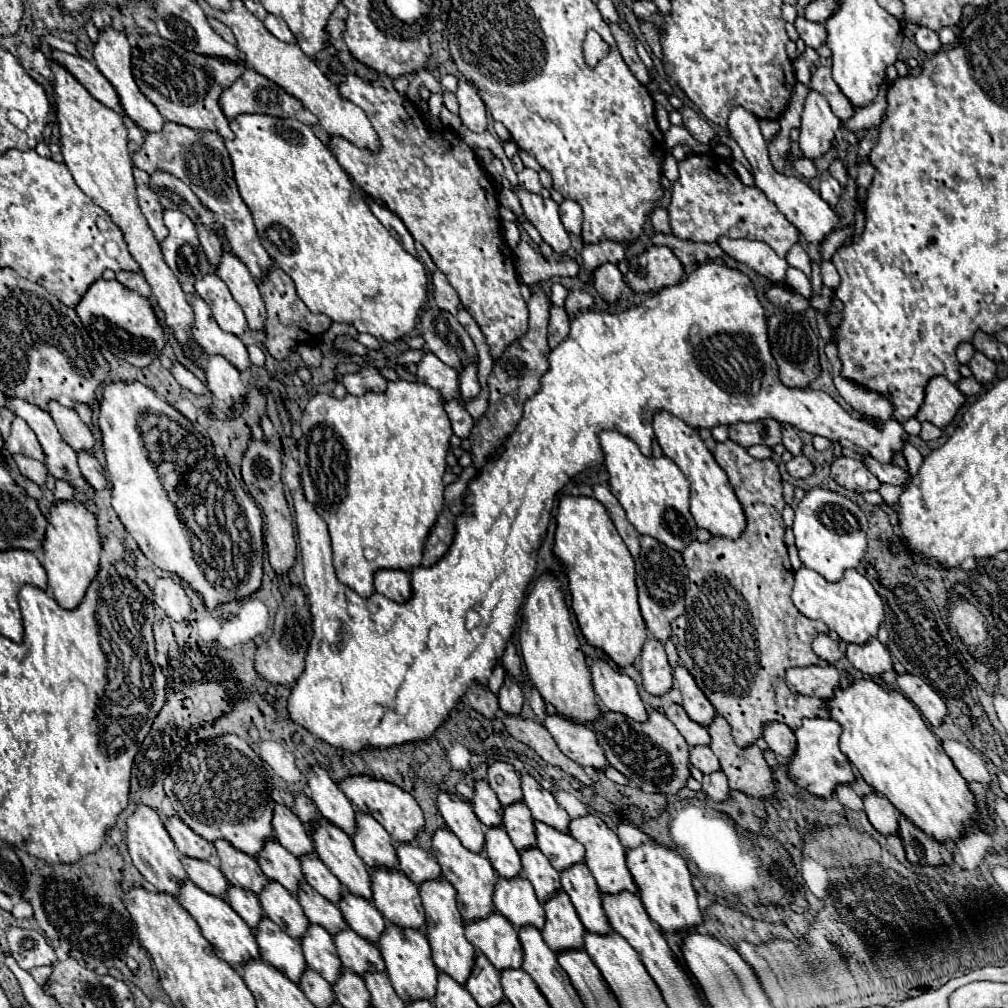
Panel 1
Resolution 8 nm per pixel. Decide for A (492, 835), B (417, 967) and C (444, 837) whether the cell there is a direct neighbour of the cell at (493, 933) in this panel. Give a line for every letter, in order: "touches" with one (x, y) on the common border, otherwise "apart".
A: apart
B: apart
C: touches (481, 918)

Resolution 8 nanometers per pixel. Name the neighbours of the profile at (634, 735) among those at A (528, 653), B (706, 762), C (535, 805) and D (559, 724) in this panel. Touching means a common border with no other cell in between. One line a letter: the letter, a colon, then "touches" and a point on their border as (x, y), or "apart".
A: touches (596, 717)
B: touches (689, 757)
C: apart
D: touches (599, 744)

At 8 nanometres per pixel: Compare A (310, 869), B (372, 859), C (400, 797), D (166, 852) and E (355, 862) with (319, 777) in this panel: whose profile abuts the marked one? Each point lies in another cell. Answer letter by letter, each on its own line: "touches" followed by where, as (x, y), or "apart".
A: apart
B: touches (356, 823)
C: touches (346, 796)
D: apart
E: touches (336, 826)

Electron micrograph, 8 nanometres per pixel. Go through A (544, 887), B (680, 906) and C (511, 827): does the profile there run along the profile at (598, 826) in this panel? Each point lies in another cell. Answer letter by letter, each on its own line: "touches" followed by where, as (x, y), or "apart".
A: apart
B: touches (630, 873)
C: apart

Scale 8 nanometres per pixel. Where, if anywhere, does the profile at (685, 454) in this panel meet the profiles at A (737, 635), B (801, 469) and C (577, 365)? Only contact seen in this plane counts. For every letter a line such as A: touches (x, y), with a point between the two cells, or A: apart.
A: touches (736, 498)
B: apart
C: touches (670, 414)

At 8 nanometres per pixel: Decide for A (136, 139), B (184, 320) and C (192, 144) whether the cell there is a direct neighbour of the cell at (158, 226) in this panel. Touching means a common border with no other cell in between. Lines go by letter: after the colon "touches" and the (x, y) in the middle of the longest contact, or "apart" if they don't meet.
A: apart
B: touches (141, 210)
C: touches (142, 170)

